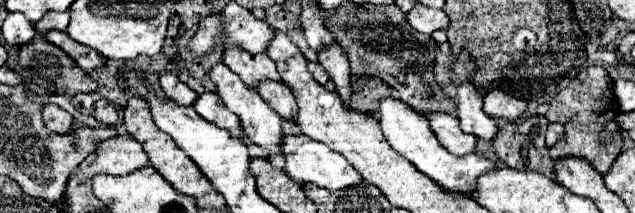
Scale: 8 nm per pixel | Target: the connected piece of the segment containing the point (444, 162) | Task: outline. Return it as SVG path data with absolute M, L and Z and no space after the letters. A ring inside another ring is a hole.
M382 98L380 104L378 104L376 118L382 124L382 132L384 132L386 140L390 142L390 146L396 148L396 152L400 152L406 160L410 160L420 172L424 172L434 182L438 182L444 190L470 196L470 190L474 188L476 178L480 174L496 168L496 164L492 160L488 160L486 156L482 156L482 154L468 154L464 158L458 158L458 156L450 154L436 140L436 134L432 132L432 128L428 128L428 118L422 112L414 110L410 104L404 104L404 100Z

